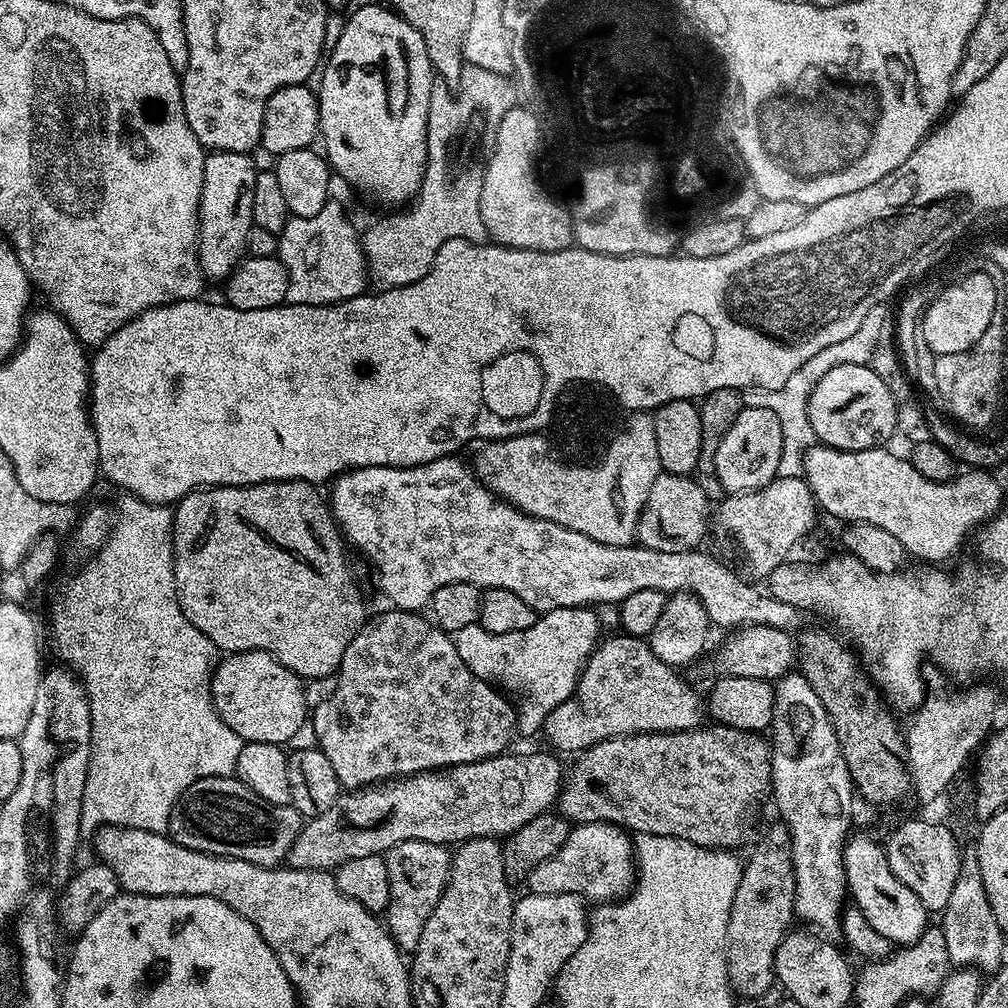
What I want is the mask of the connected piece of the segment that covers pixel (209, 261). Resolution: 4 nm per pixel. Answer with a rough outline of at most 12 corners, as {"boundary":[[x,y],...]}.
{"boundary":[[204,157],[200,269],[227,281],[248,251],[258,165]]}

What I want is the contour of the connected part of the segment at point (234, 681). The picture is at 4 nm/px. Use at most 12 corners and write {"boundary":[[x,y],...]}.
{"boundary":[[269,652],[225,655],[212,704],[245,742],[287,745],[305,681]]}

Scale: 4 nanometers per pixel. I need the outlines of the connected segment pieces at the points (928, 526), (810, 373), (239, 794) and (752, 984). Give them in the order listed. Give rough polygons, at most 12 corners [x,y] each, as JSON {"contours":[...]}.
{"contours":[[[817,443],[821,513],[940,566],[1005,503],[988,470],[930,482],[887,447]],[[887,303],[862,326],[818,350],[790,374],[772,410],[788,452],[816,436],[808,417],[814,386],[834,366],[871,365],[886,334]],[[235,775],[194,782],[167,835],[263,868],[287,861],[301,827]],[[782,822],[743,865],[730,906],[733,993],[774,984],[794,924],[792,835]]]}

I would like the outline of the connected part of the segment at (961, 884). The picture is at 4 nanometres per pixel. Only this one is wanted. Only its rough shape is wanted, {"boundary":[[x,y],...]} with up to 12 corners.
{"boundary":[[975,851],[942,919],[950,965],[992,974],[1006,937]]}

